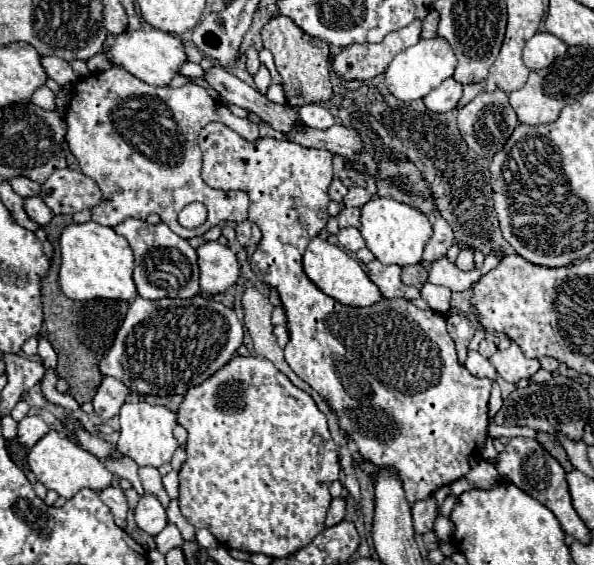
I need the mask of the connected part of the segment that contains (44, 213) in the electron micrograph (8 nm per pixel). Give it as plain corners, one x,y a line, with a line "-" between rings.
30,197
30,199
26,199
24,201
24,211
28,213
28,217
34,221
34,223
38,223
40,227
44,227
50,219
52,219
52,211
44,205
44,201
40,199
40,197

